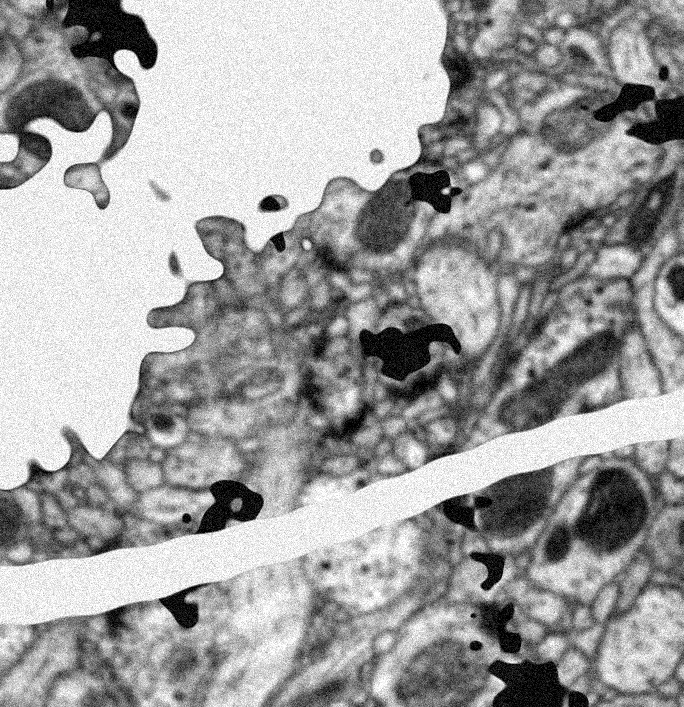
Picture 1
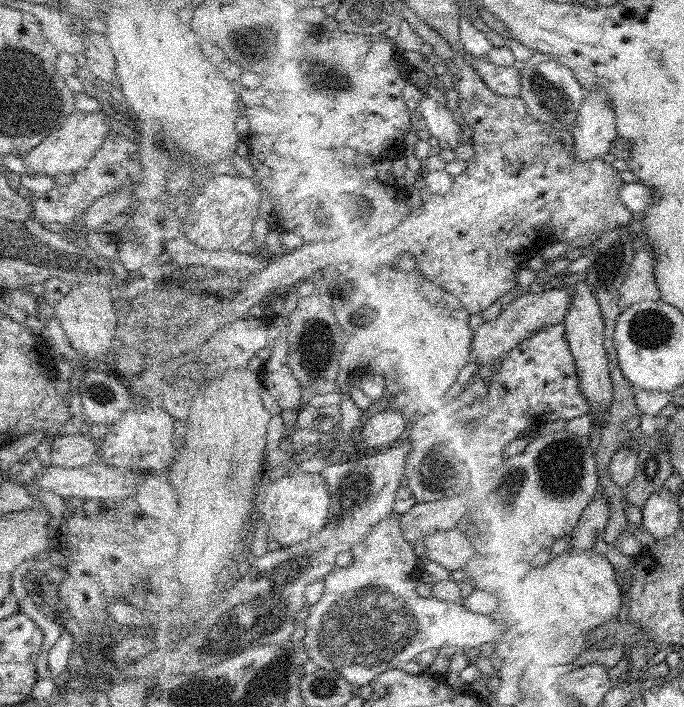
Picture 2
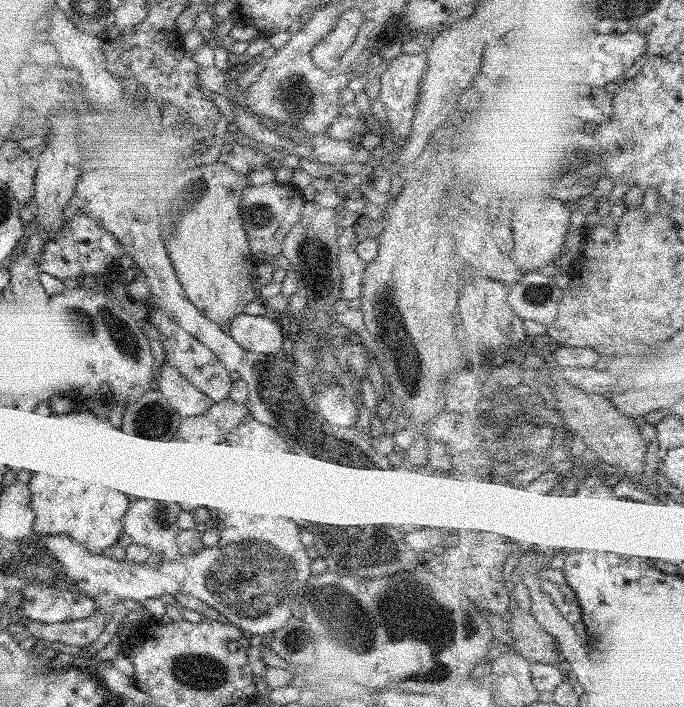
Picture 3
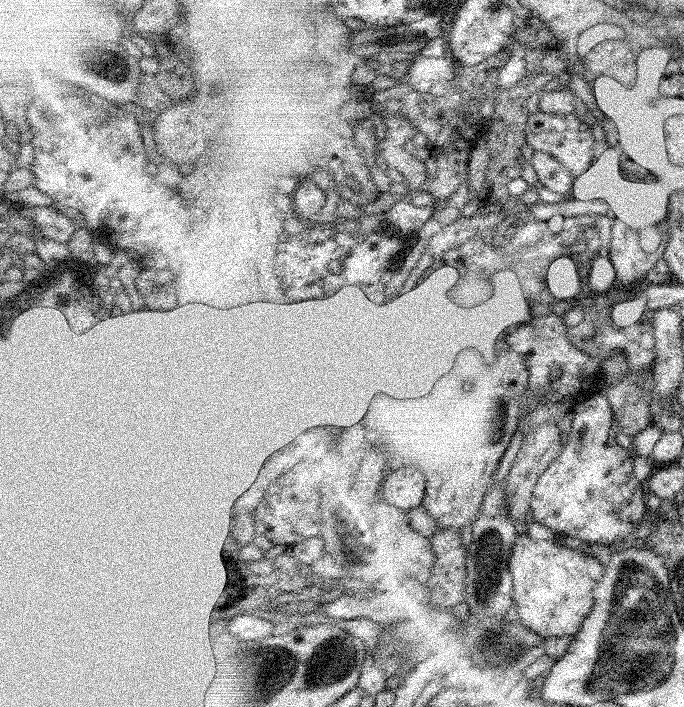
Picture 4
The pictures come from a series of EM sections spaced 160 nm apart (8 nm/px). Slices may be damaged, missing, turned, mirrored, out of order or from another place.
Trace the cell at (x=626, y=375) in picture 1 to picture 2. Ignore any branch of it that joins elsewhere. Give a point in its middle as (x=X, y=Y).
(x=584, y=326)

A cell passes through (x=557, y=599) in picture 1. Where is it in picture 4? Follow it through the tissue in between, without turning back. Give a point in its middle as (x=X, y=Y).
(x=413, y=556)

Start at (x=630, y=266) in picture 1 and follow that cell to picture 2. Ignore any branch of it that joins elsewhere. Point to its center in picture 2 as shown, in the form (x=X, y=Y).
(x=521, y=318)

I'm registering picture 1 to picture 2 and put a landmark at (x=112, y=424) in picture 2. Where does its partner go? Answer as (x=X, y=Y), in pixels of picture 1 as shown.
(x=169, y=444)

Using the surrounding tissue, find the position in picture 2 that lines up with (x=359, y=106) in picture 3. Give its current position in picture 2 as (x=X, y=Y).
(x=277, y=215)

